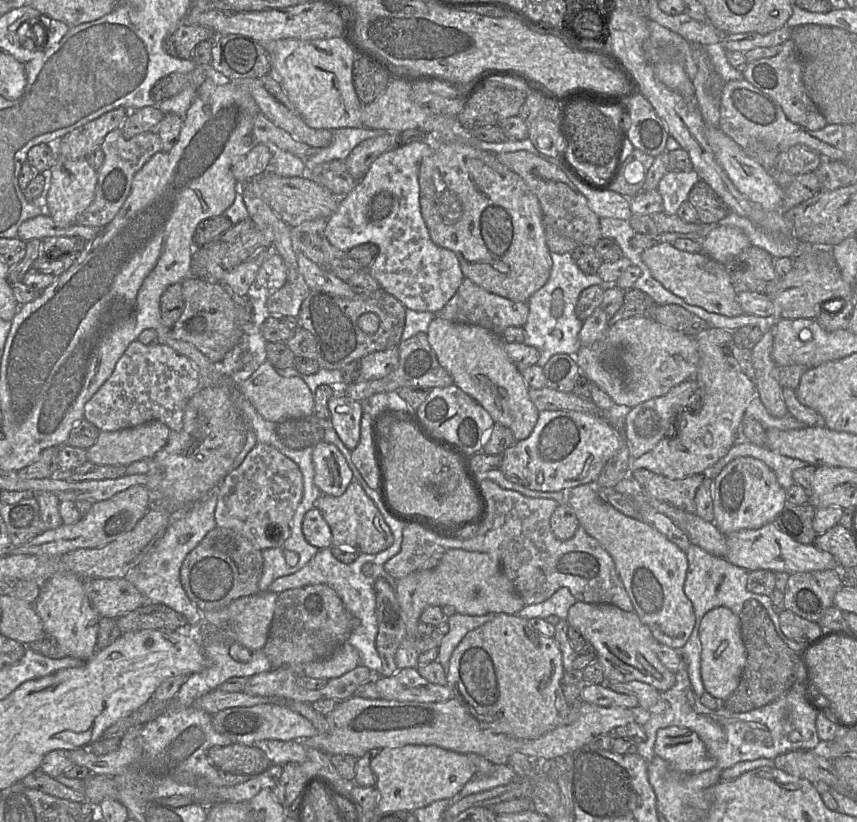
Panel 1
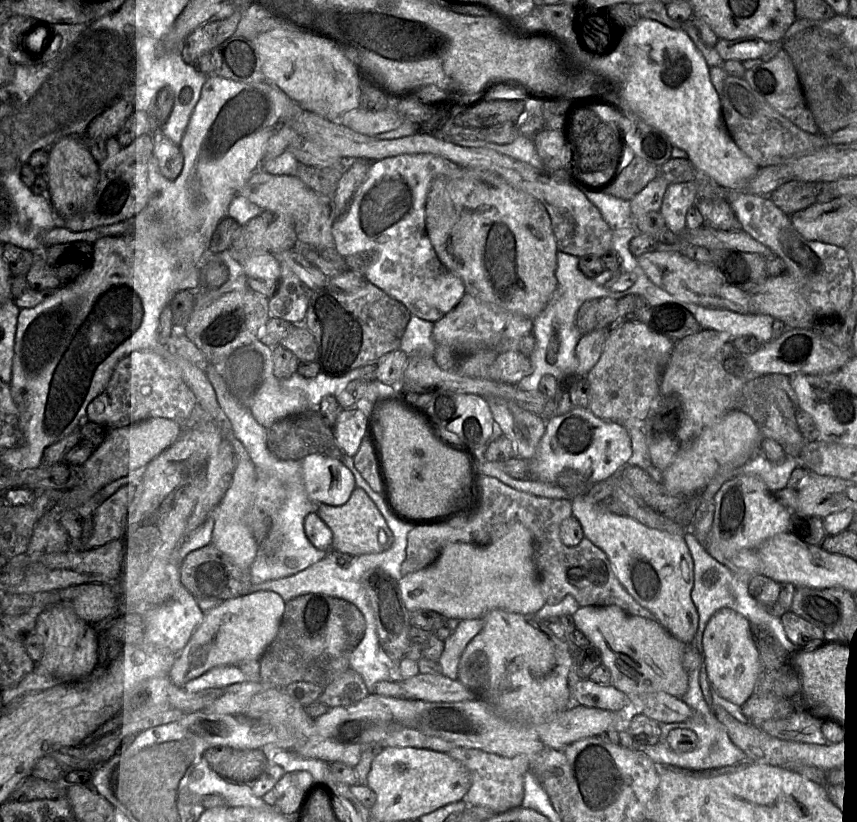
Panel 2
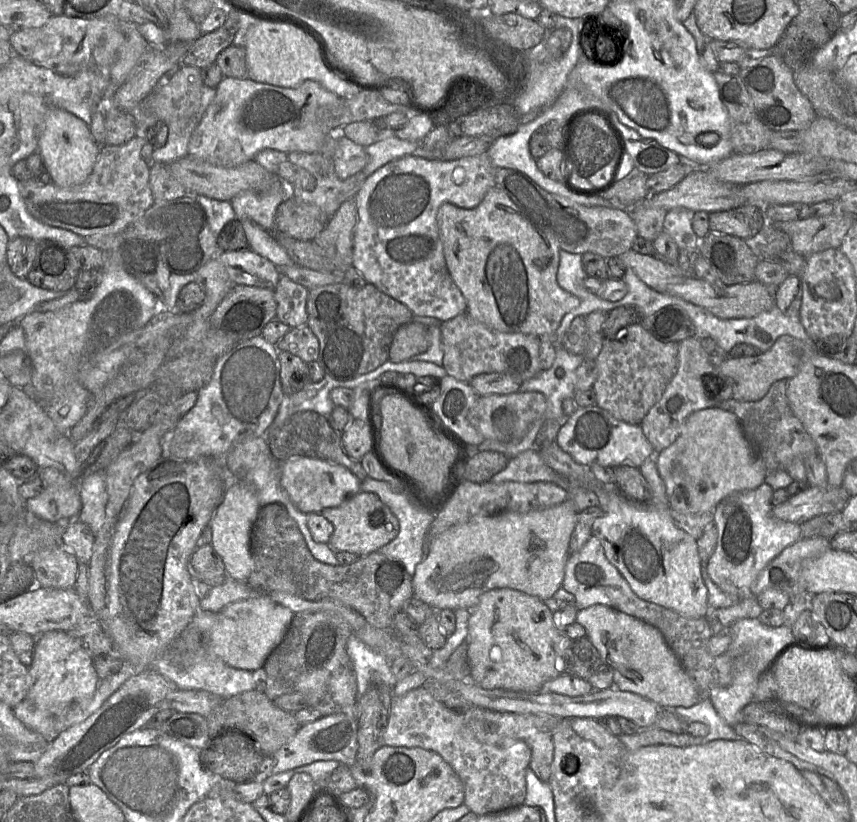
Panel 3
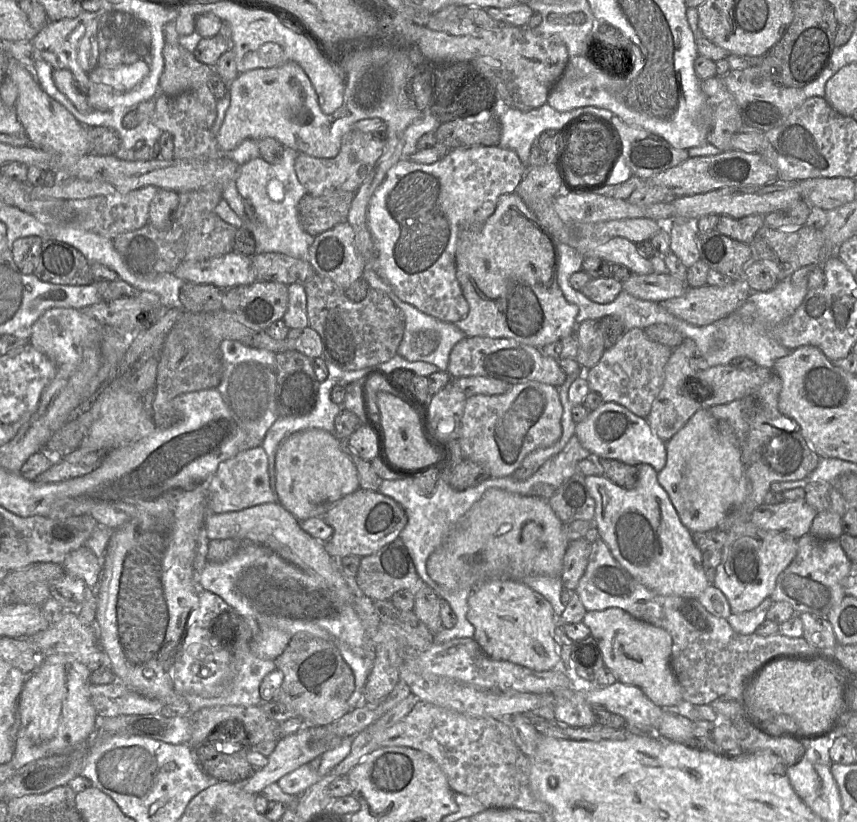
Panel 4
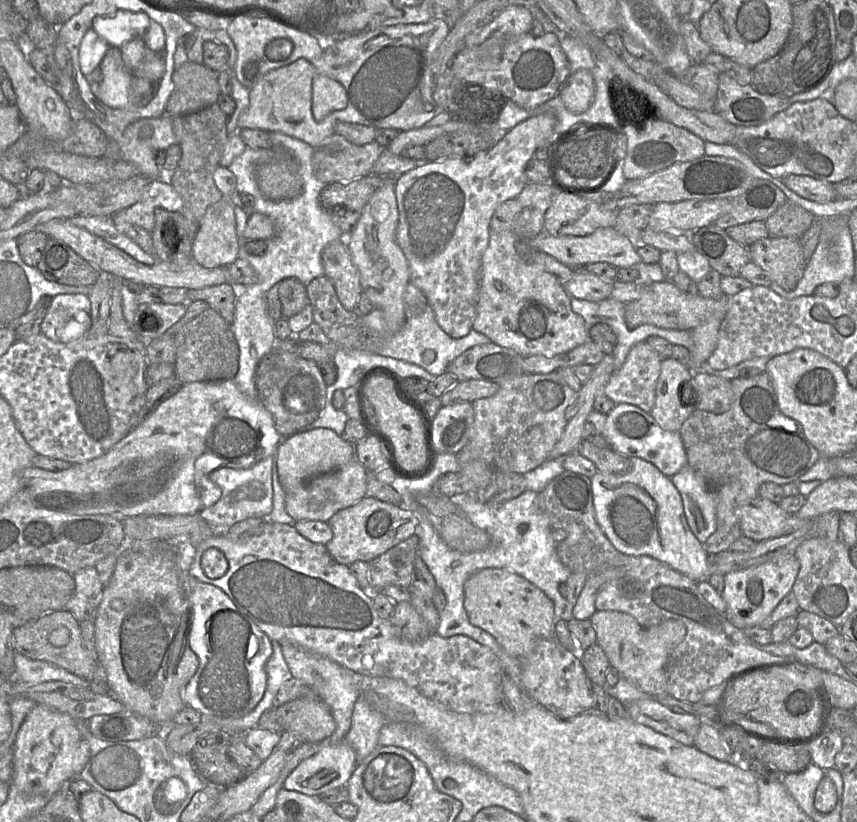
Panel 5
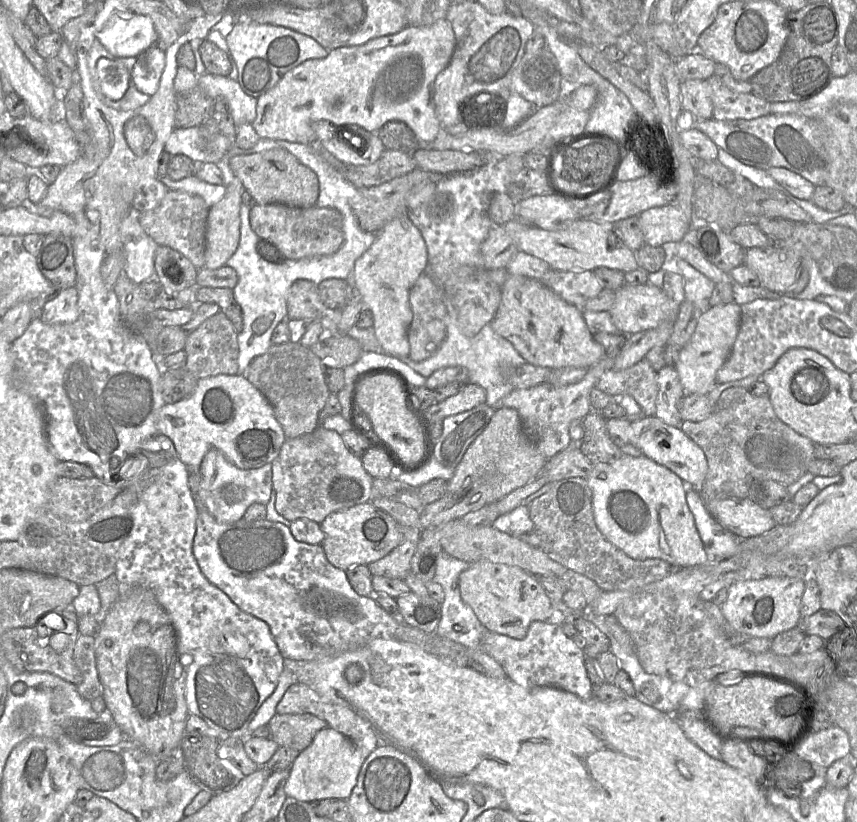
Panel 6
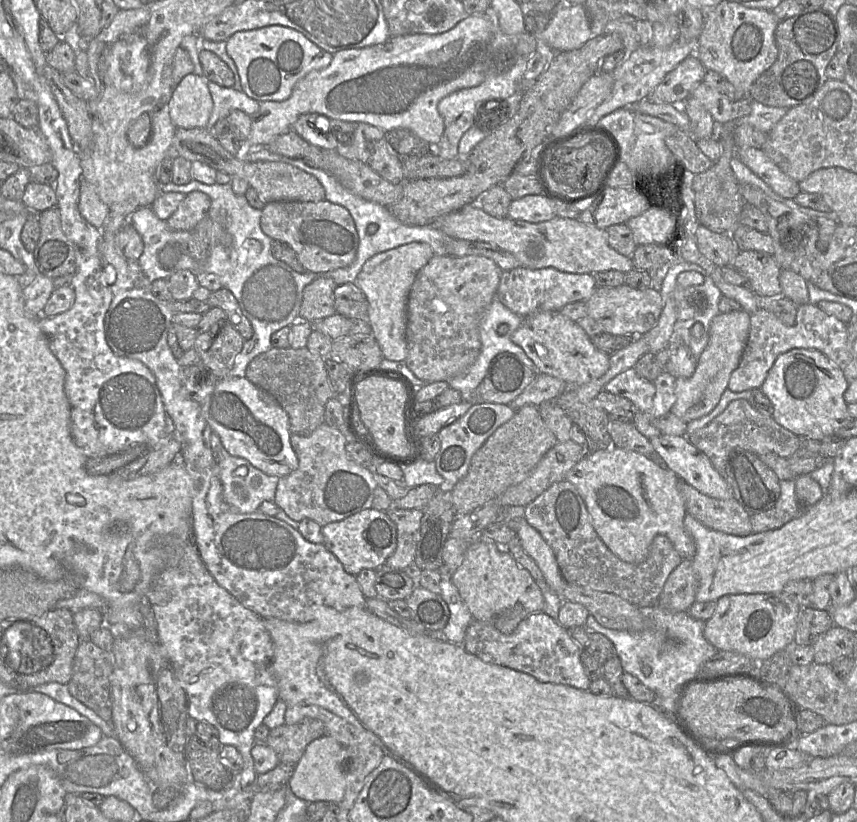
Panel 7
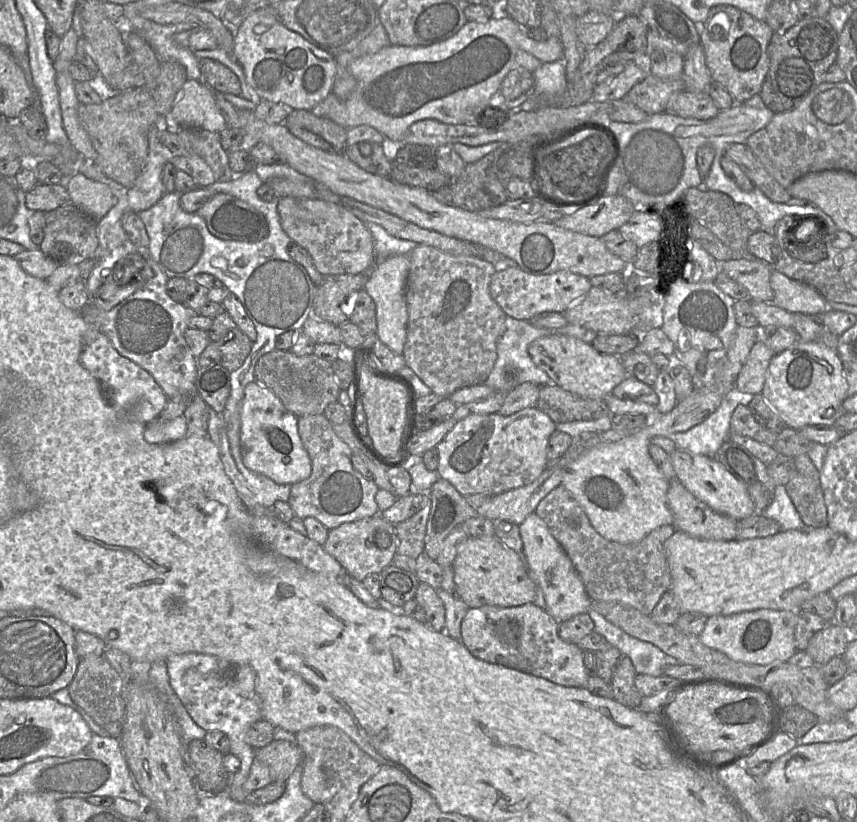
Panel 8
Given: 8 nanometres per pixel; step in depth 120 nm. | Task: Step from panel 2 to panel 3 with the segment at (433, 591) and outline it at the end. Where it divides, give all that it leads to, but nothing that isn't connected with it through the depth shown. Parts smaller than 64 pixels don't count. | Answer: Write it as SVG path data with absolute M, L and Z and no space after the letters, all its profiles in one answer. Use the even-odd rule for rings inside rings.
M566 500L558 505L542 509L534 509L528 512L503 512L492 516L473 517L467 522L450 527L437 536L433 536L429 539L429 550L427 551L427 555L417 565L415 573L412 576L413 597L429 605L435 611L440 611L442 609L450 609L452 611L455 611L456 609L472 610L478 604L482 594L500 588L509 588L521 591L528 595L535 596L542 601L549 599L553 597L560 588L562 588L562 582L565 575L565 565L570 554L571 535L576 524L577 512L571 502Z

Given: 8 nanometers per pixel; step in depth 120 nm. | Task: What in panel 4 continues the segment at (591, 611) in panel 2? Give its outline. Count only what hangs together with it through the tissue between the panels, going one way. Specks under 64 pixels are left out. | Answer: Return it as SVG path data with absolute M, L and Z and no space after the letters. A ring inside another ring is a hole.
M618 607L587 611L582 622L590 629L590 636L596 640L602 652L604 667L613 672L618 682L640 688L654 704L663 709L677 705L683 701L681 686L670 664L672 637L665 629L636 619Z

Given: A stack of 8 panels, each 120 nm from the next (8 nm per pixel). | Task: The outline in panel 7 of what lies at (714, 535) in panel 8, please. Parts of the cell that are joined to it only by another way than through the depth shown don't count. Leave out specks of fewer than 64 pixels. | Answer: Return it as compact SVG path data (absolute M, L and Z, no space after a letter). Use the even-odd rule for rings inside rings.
M679 479L678 489L686 511L706 527L731 535L753 533L750 514L735 499L716 499L707 496Z

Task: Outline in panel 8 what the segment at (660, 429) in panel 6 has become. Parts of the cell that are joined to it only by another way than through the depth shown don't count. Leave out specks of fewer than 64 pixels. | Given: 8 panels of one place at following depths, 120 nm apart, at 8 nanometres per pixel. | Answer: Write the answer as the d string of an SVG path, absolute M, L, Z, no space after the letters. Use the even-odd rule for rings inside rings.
M676 448L669 455L676 476L684 487L712 510L736 521L740 521L756 513L755 504L746 487L716 459L680 448Z

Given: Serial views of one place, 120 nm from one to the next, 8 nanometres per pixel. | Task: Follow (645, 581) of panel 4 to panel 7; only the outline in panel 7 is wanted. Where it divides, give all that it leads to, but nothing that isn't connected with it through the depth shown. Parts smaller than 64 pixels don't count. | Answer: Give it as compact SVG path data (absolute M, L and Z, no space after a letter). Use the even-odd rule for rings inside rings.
M611 446L589 452L566 475L584 500L600 539L620 559L638 564L646 560L657 535L665 535L682 559L691 559L696 544L686 531L686 507L678 489L679 478L665 466L634 451Z

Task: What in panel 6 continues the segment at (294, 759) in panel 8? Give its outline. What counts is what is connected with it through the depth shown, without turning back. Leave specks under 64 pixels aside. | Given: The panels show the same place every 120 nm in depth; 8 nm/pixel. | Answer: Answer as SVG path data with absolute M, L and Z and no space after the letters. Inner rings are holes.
M309 713L278 714L269 722L270 738L279 746L299 752L307 749L315 735L329 725L326 721Z

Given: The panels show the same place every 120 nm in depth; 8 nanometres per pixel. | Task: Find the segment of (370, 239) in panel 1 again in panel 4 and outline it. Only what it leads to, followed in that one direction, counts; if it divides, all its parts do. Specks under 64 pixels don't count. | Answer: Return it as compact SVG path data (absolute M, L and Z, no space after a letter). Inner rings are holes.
M499 145L453 149L432 164L400 159L388 170L369 203L368 227L375 243L376 258L366 267L374 269L400 300L419 311L452 324L462 320L468 313L468 303L456 276L455 258L460 233L465 229L482 228L494 213L499 197L516 192L525 172L526 167L517 153Z

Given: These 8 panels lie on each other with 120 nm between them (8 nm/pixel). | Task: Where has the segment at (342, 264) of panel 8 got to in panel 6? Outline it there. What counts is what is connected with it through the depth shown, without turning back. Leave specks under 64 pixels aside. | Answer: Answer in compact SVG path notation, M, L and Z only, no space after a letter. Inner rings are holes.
M281 203L255 205L250 210L250 225L262 241L269 242L291 260L332 255L345 239L342 215L332 208L301 208Z

